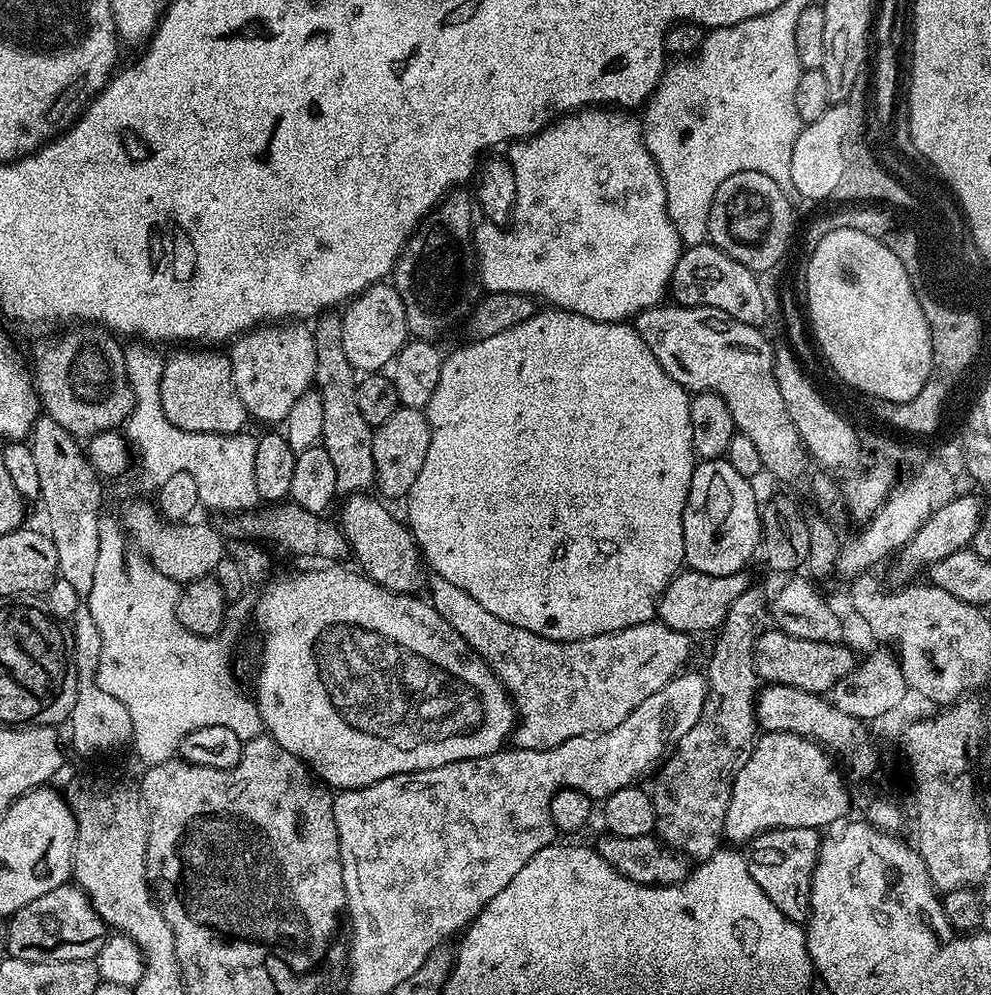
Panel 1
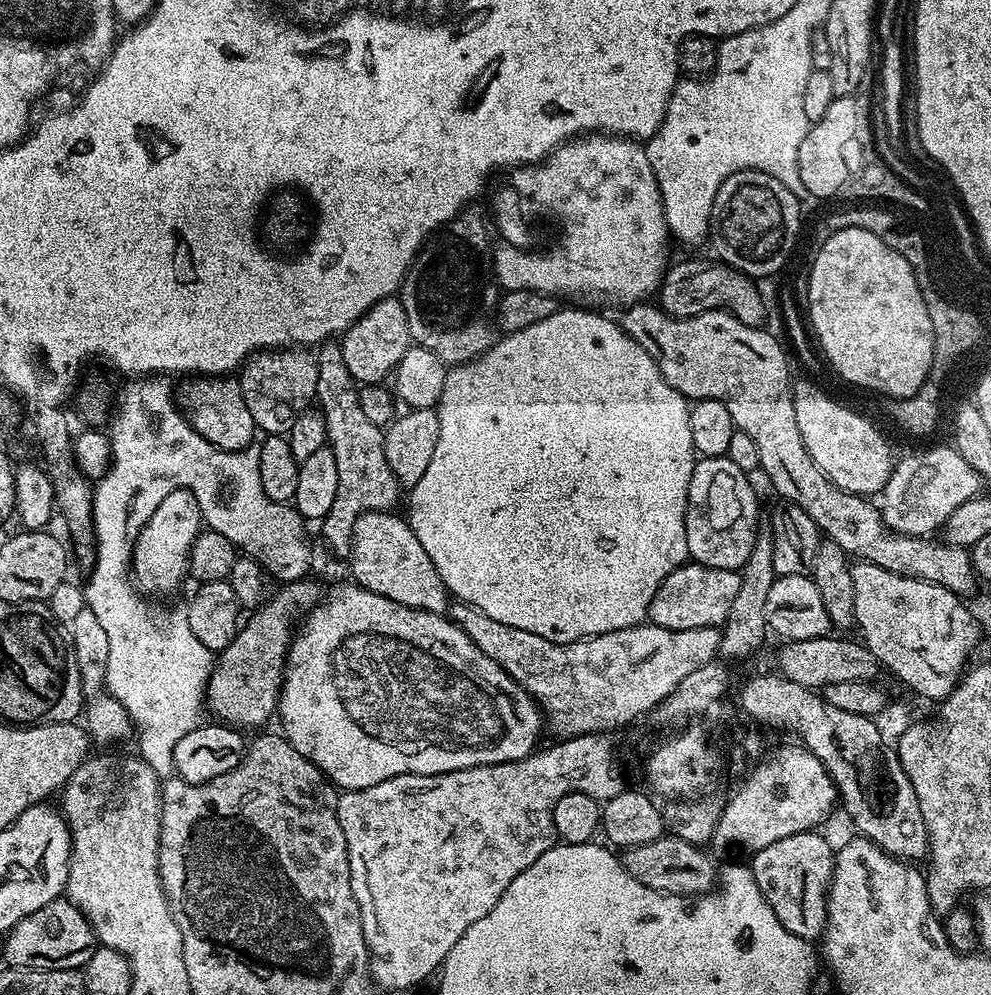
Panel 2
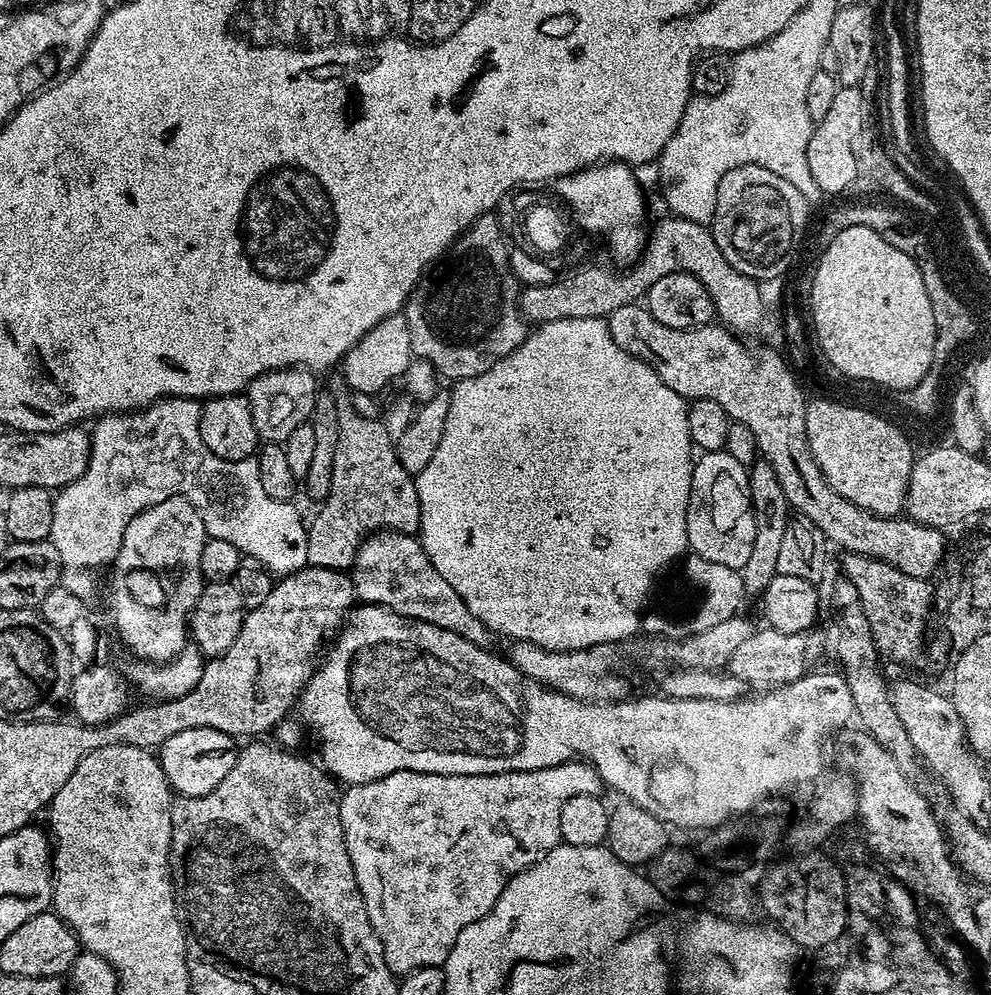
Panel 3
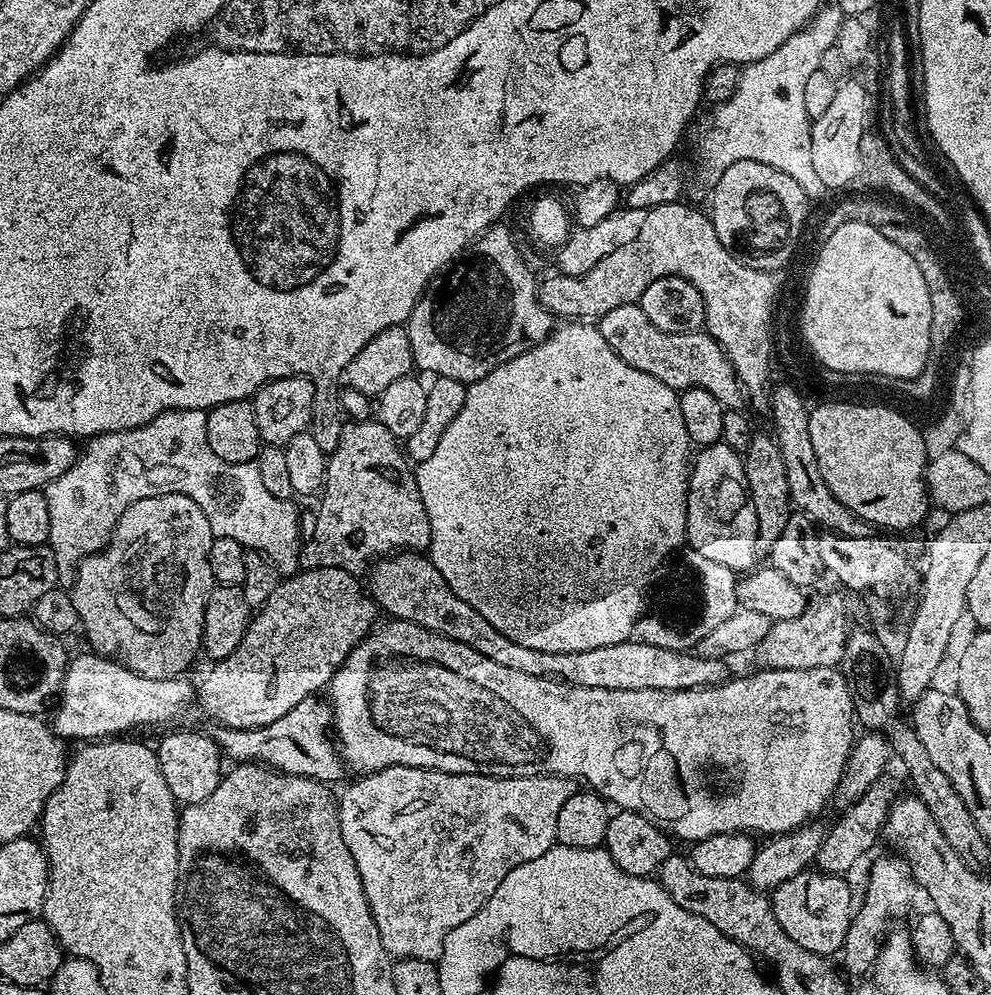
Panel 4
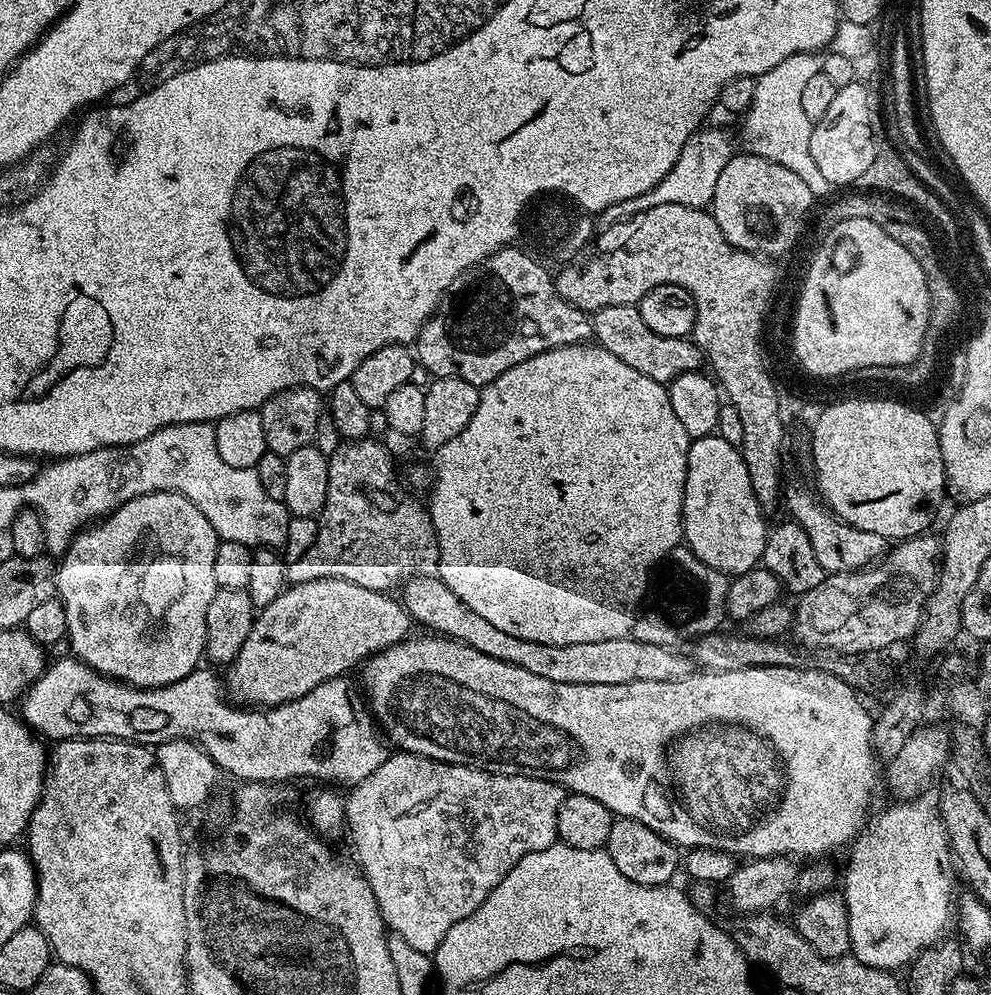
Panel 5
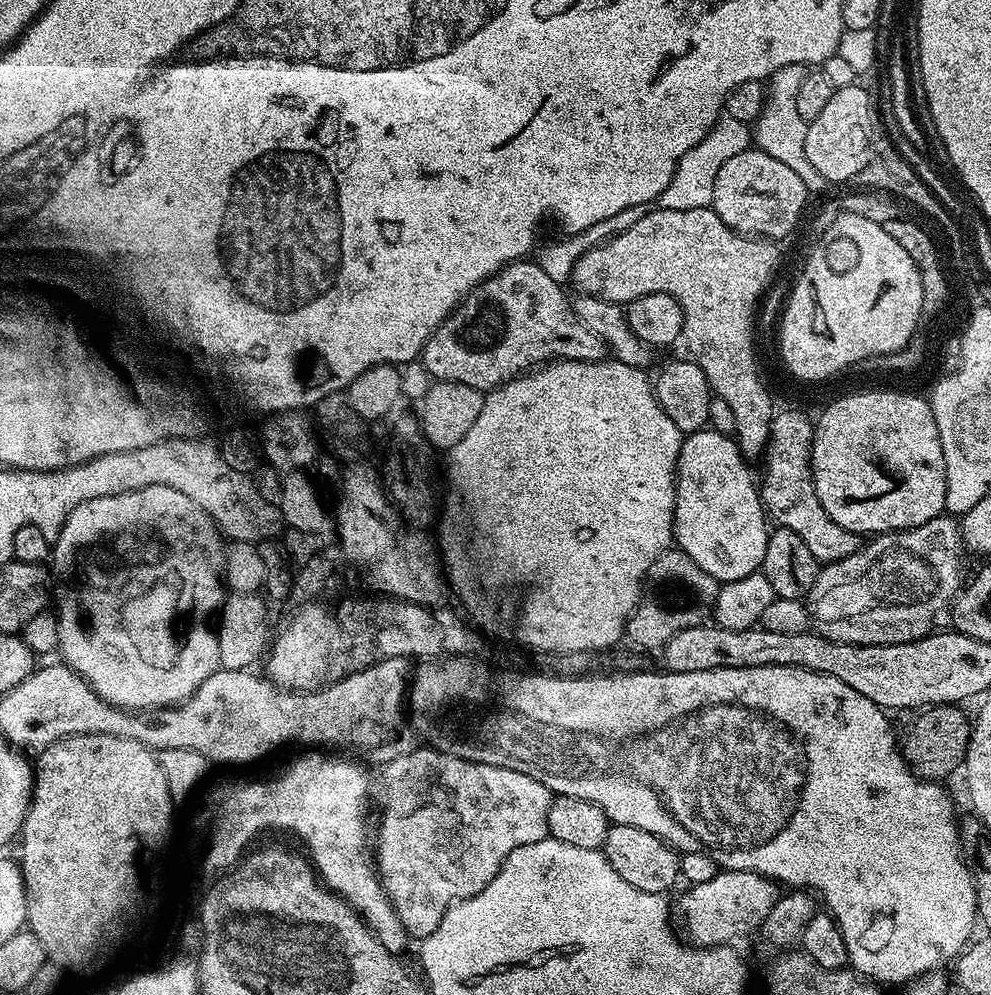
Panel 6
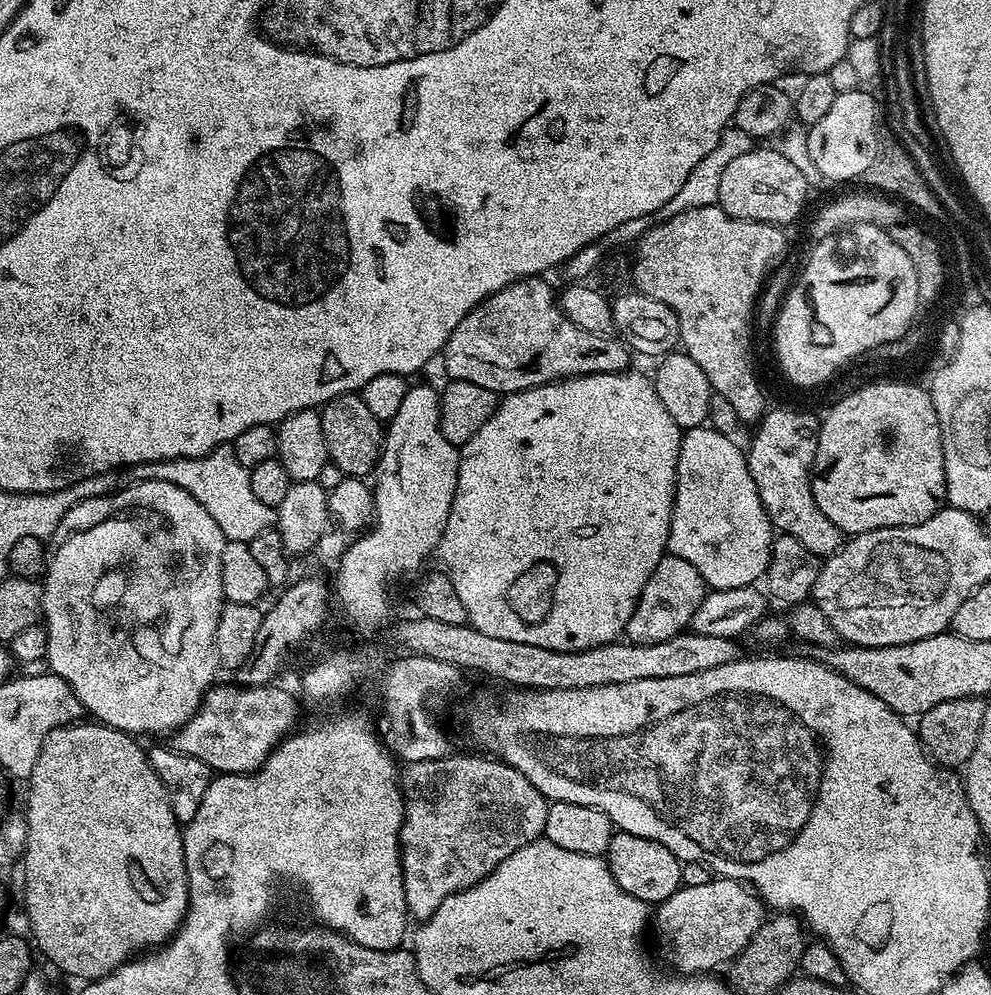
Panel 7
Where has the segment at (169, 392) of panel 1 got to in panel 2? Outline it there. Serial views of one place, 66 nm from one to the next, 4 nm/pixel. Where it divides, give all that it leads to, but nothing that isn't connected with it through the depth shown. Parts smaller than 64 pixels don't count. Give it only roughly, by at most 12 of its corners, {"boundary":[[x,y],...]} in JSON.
{"boundary":[[184,378],[178,407],[215,448],[237,452],[258,429],[240,381]]}

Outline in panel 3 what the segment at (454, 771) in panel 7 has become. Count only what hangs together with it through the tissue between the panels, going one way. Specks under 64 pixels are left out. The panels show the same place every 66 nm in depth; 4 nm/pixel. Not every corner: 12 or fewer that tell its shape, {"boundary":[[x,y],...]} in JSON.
{"boundary":[[591,764],[343,789],[386,966],[439,968]]}

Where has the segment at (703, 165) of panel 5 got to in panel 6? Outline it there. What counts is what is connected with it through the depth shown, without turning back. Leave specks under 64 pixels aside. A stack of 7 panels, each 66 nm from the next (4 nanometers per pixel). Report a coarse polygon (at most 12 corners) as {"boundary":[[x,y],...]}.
{"boundary":[[721,115],[679,160],[656,201],[668,210],[711,207],[728,158],[752,146],[751,127]]}

